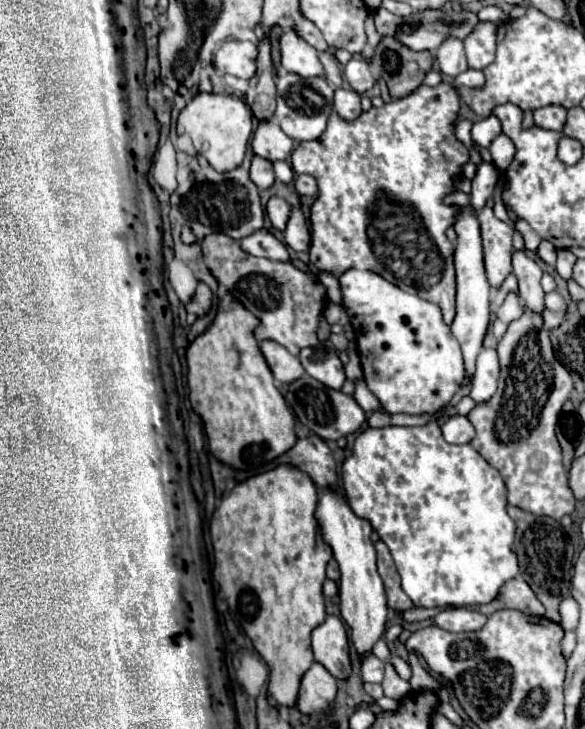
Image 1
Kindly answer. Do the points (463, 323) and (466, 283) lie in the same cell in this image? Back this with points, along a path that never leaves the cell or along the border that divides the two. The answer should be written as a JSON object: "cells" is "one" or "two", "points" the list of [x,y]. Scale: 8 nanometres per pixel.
{"cells":"one","points":[[463,303]]}

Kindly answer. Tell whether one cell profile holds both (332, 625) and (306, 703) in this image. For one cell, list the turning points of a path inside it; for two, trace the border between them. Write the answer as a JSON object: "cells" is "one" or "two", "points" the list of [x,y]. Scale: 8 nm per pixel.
{"cells":"two","points":[[314,661],[324,665],[329,670],[329,673],[336,678]]}

